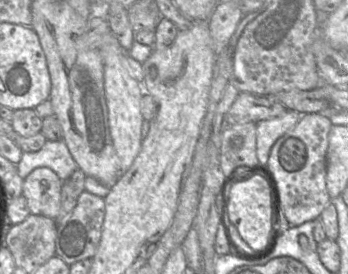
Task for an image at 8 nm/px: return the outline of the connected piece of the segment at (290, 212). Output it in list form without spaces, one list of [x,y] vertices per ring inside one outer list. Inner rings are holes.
[[[321,113],[304,114],[291,130],[281,136],[272,146],[267,169],[274,178],[280,194],[281,210],[291,226],[299,226],[319,219],[322,211],[331,203],[326,187],[326,155],[332,123]]]

